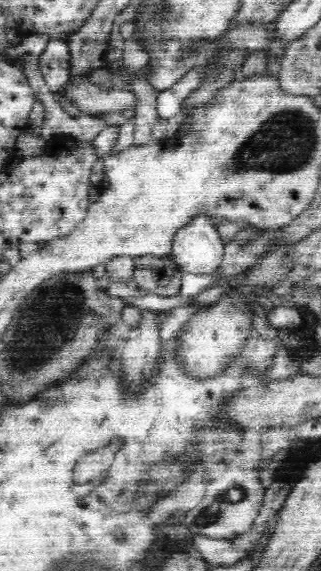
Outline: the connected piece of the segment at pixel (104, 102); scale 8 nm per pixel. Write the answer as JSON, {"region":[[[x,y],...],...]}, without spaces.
{"region":[[[87,76],[77,77],[69,80],[61,86],[56,96],[67,97],[73,101],[83,113],[88,115],[105,114],[105,112],[117,112],[127,114],[136,110],[135,94],[123,89],[100,89],[92,84]]]}

